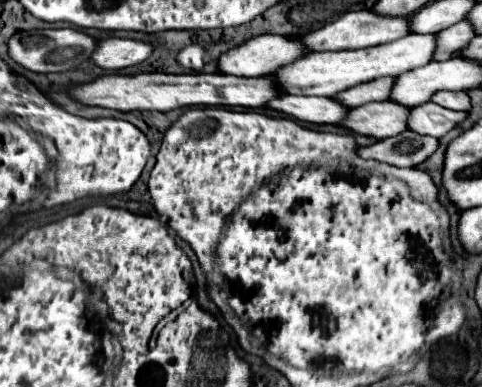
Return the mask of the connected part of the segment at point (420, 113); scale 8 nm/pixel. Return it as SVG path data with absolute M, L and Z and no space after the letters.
M428 101L412 109L412 115L408 119L408 129L420 135L430 135L430 137L440 139L464 119L466 119L466 111L442 109L442 105L434 105L432 101Z

